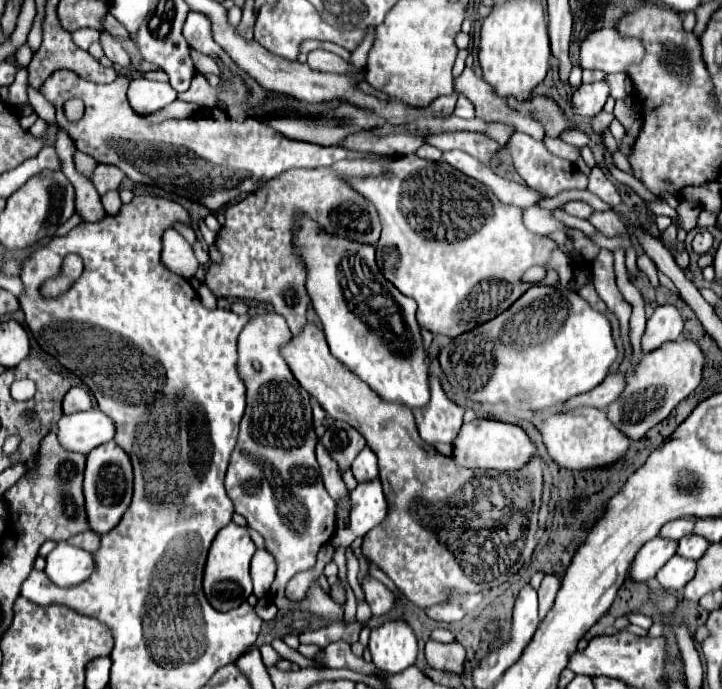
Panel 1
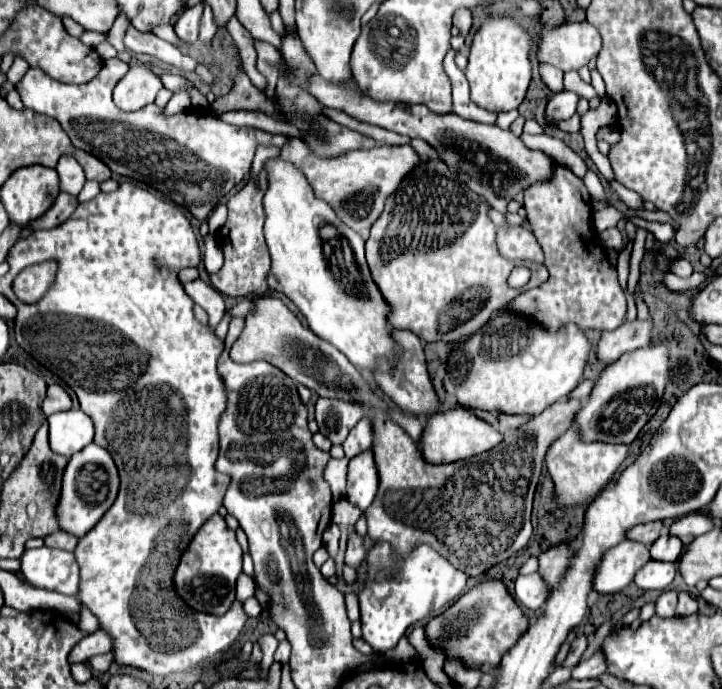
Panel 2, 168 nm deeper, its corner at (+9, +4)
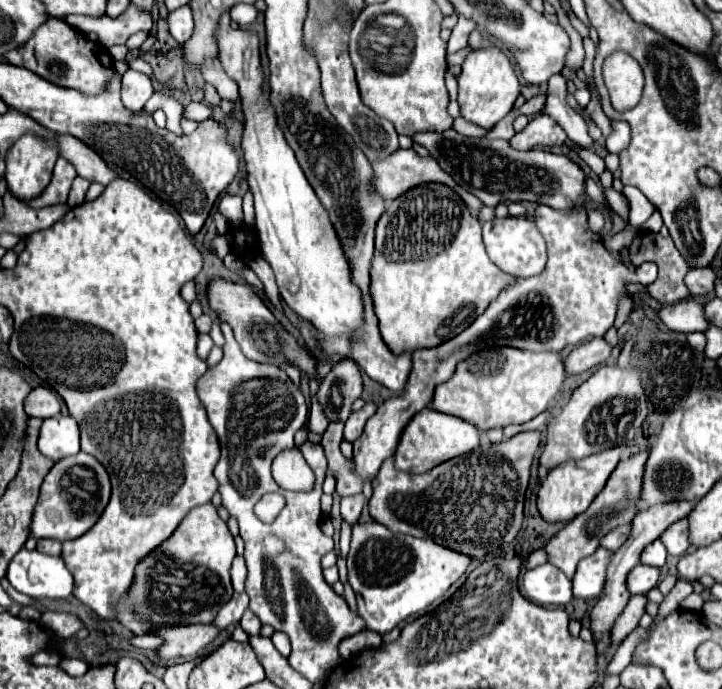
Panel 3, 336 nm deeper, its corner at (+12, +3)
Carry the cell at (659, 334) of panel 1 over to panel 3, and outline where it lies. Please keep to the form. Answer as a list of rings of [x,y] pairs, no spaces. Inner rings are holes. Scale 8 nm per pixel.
[[[594,337],[592,341],[572,349],[564,361],[568,375],[578,375],[582,371],[588,371],[590,367],[596,367],[600,363],[606,363],[610,359],[610,345],[602,337]]]

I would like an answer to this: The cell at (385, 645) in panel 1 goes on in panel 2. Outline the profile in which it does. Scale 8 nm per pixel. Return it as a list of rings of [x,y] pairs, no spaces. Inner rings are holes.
[[[387,542],[371,546],[367,554],[367,584],[359,594],[361,606],[361,628],[363,640],[377,654],[393,650],[401,636],[405,636],[407,626],[427,618],[433,610],[441,610],[451,600],[465,592],[467,576],[459,574],[443,556],[439,556],[431,546],[421,544],[409,558],[393,556]]]

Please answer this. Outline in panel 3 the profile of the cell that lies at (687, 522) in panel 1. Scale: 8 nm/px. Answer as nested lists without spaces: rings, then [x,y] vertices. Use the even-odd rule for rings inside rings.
[[[620,525],[600,539],[600,547],[608,551],[616,551],[624,543],[624,539],[628,539],[628,535],[630,535],[630,525]]]

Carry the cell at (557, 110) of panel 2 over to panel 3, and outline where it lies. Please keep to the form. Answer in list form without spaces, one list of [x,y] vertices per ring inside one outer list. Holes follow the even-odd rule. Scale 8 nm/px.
[[[540,113],[510,139],[510,145],[516,151],[530,151],[534,147],[562,145],[564,141],[566,141],[564,129],[552,117],[548,117],[546,113]]]

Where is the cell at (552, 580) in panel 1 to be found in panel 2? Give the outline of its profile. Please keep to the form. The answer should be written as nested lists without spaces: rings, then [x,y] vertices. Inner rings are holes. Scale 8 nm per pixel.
[[[557,546],[557,548],[549,548],[547,552],[543,552],[539,556],[539,574],[545,580],[547,586],[555,586],[555,582],[559,582],[559,574],[563,574],[563,570],[567,570],[567,558],[569,558],[569,550],[571,546]]]

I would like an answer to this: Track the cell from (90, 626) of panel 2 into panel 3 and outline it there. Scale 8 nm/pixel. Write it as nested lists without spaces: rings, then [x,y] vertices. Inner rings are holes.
[[[20,549],[8,565],[6,579],[16,591],[32,599],[64,599],[74,587],[62,557],[50,557],[36,549]]]

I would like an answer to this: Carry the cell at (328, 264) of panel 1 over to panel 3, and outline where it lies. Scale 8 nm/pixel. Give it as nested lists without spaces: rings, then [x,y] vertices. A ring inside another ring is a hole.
[[[229,11],[220,19],[218,49],[220,63],[230,79],[238,83],[244,111],[242,151],[246,161],[248,185],[254,195],[256,235],[260,255],[270,263],[276,275],[280,297],[300,317],[308,319],[326,335],[350,335],[362,323],[362,299],[356,285],[348,281],[348,261],[340,253],[340,241],[334,227],[304,177],[294,151],[288,147],[278,127],[276,111],[264,89],[264,71],[260,65],[260,41],[254,29],[232,29]]]

